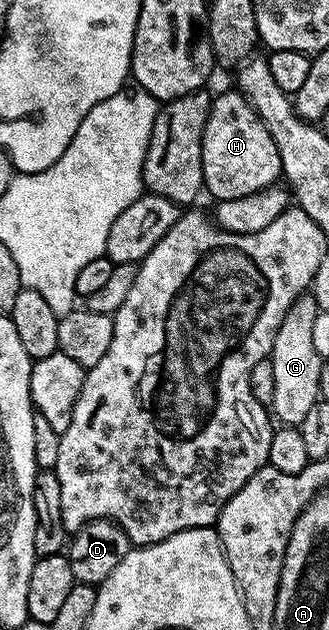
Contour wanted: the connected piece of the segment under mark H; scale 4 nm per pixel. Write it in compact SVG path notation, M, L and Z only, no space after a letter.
M237 90L215 95L210 102L210 113L202 139L202 182L205 191L211 192L215 201L244 198L246 194L256 194L260 190L277 185L281 176L282 163L276 150L276 142L272 142L272 134L268 134L254 107Z

